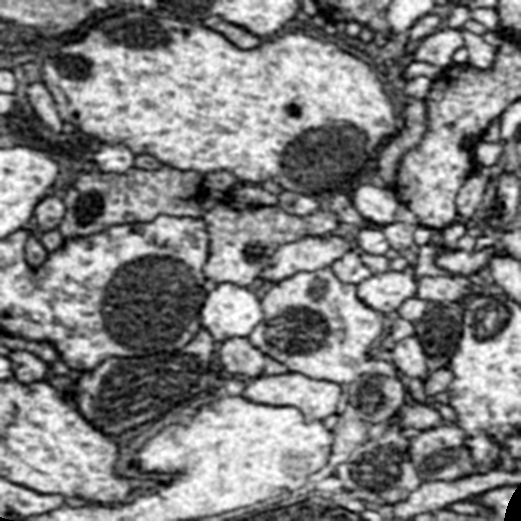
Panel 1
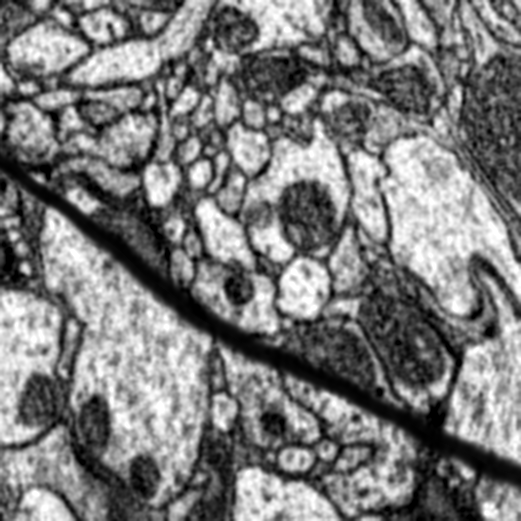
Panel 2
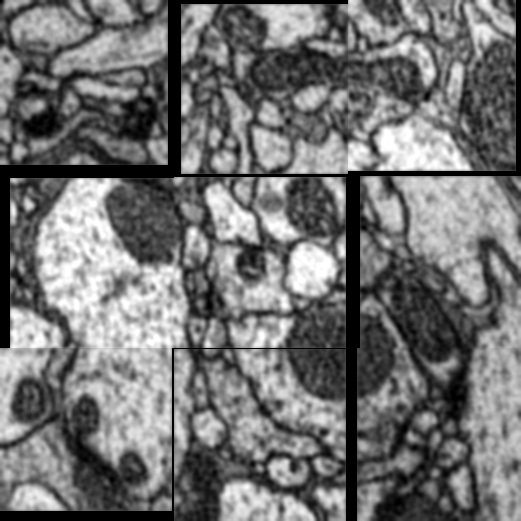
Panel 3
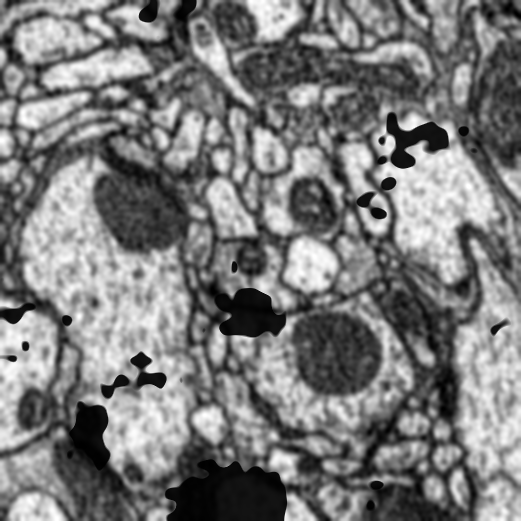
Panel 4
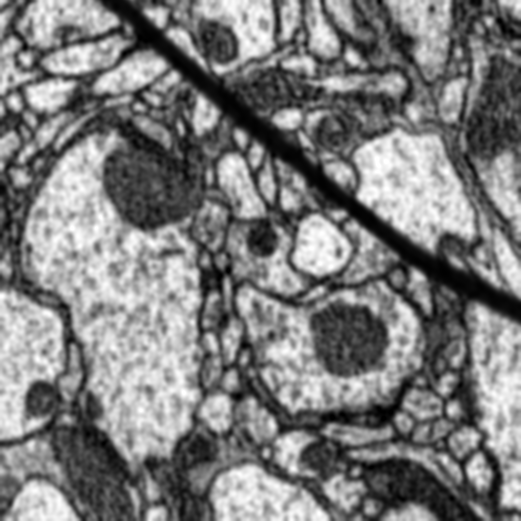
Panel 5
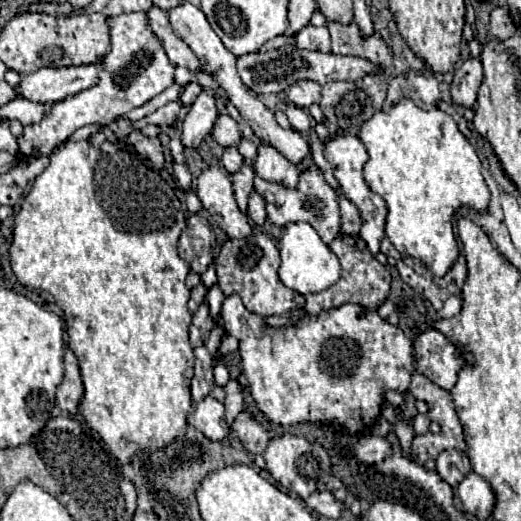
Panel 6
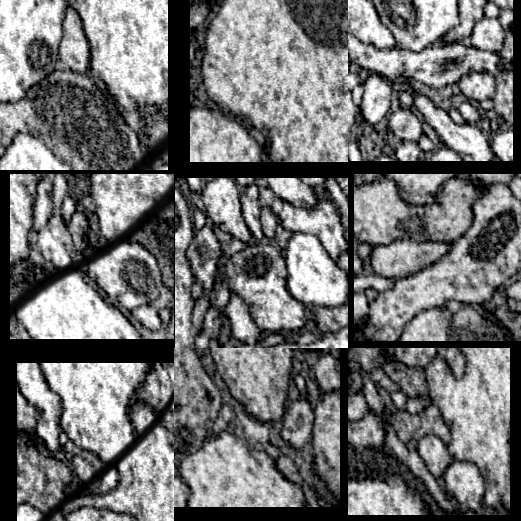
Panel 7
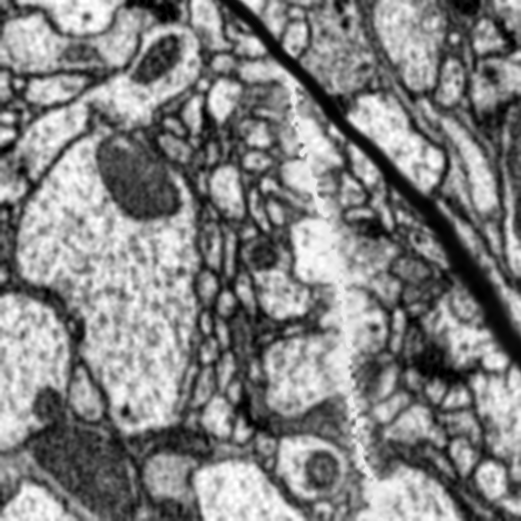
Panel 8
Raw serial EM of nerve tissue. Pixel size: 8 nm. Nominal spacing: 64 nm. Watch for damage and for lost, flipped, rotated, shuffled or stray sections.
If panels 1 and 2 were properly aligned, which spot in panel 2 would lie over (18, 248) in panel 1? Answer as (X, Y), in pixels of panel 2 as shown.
(337, 480)

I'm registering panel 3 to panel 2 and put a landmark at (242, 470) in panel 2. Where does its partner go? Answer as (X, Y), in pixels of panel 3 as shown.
(231, 485)

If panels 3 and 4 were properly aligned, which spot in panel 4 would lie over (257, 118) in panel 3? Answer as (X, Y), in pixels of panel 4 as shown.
(250, 114)

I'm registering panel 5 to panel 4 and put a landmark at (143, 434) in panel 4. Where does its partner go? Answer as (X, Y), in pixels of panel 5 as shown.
(148, 427)

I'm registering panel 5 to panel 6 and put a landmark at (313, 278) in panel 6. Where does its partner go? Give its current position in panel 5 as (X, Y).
(324, 262)

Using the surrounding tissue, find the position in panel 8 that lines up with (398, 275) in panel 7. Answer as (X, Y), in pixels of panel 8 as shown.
(57, 103)

